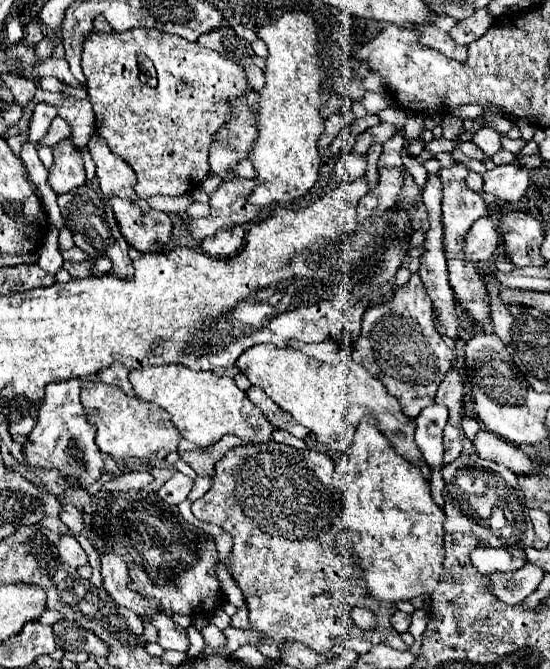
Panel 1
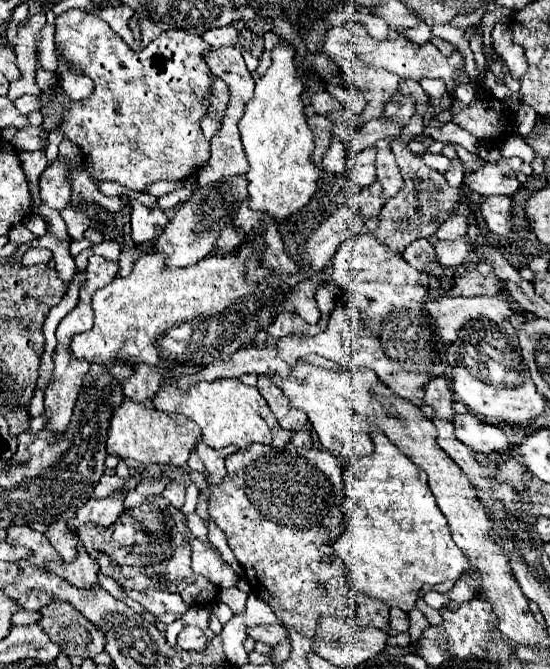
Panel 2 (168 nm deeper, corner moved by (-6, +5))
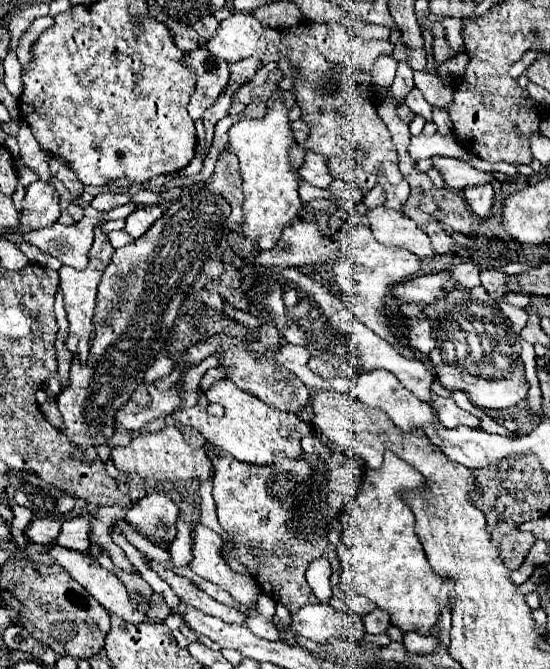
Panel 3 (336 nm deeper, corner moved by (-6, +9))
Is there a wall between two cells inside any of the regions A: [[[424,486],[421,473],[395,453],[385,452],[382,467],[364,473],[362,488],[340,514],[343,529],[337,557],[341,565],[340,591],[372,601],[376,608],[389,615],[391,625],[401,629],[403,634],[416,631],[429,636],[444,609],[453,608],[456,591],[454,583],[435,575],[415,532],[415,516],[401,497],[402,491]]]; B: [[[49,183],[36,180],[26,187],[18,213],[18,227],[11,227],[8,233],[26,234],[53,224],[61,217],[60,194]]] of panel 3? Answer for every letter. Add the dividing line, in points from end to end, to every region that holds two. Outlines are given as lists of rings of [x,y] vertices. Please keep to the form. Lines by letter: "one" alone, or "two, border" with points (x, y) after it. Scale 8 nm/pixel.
A: one
B: one

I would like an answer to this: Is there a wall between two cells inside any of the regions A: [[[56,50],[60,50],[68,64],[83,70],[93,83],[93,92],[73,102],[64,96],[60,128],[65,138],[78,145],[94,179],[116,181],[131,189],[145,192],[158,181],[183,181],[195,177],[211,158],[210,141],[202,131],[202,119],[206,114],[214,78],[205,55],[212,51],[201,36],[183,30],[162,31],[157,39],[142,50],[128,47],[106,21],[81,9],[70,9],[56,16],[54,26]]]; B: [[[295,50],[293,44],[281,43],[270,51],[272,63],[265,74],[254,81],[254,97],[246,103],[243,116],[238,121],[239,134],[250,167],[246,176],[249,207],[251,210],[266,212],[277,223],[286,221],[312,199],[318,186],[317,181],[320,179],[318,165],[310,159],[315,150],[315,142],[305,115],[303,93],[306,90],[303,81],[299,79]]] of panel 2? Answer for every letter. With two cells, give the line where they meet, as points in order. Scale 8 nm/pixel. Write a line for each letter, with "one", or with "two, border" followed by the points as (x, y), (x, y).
A: one
B: one

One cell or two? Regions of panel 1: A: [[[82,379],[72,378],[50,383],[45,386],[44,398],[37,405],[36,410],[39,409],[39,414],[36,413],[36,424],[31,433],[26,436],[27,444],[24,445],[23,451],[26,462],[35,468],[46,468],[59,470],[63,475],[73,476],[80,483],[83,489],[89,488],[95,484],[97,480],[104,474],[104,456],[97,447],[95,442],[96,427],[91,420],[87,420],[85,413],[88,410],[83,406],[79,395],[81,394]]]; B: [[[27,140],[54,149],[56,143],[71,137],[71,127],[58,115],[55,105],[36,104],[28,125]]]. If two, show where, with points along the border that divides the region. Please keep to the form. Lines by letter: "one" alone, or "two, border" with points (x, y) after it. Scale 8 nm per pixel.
A: one
B: two, border (57, 114), (51, 120), (47, 131), (38, 140), (38, 144)

